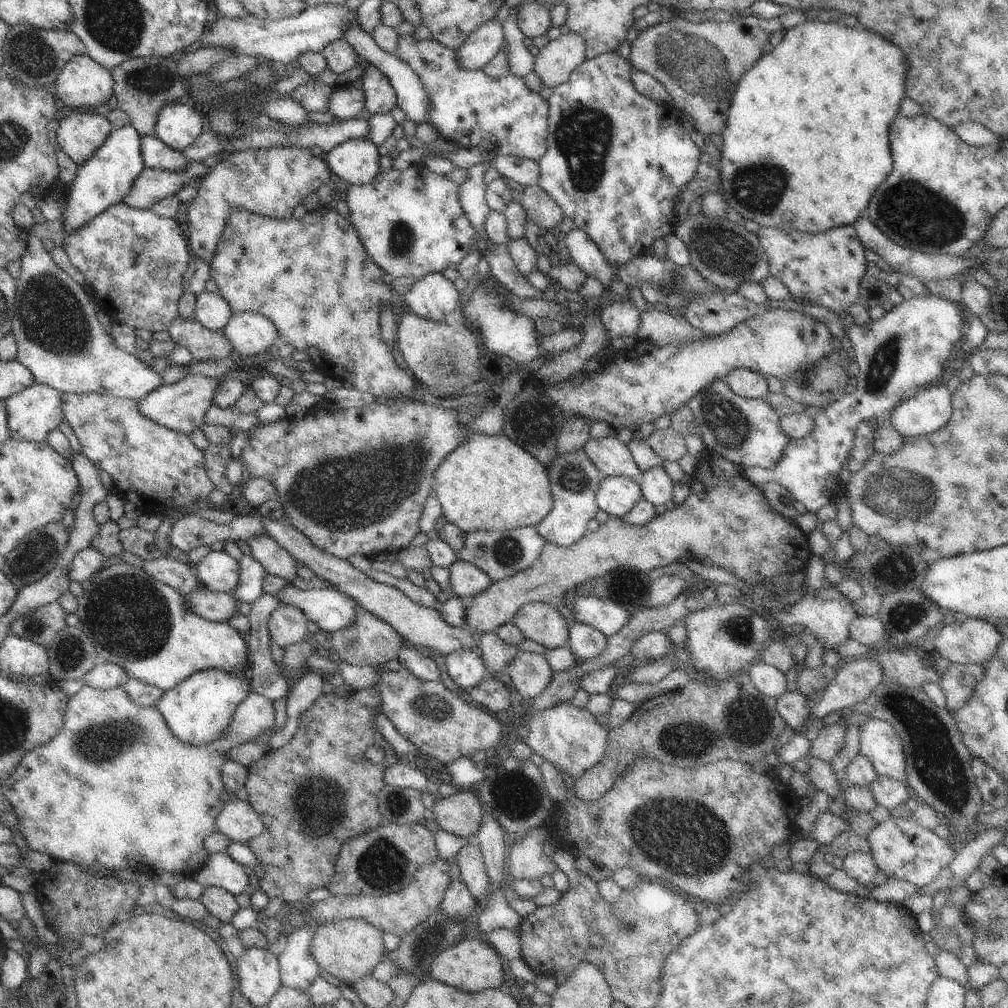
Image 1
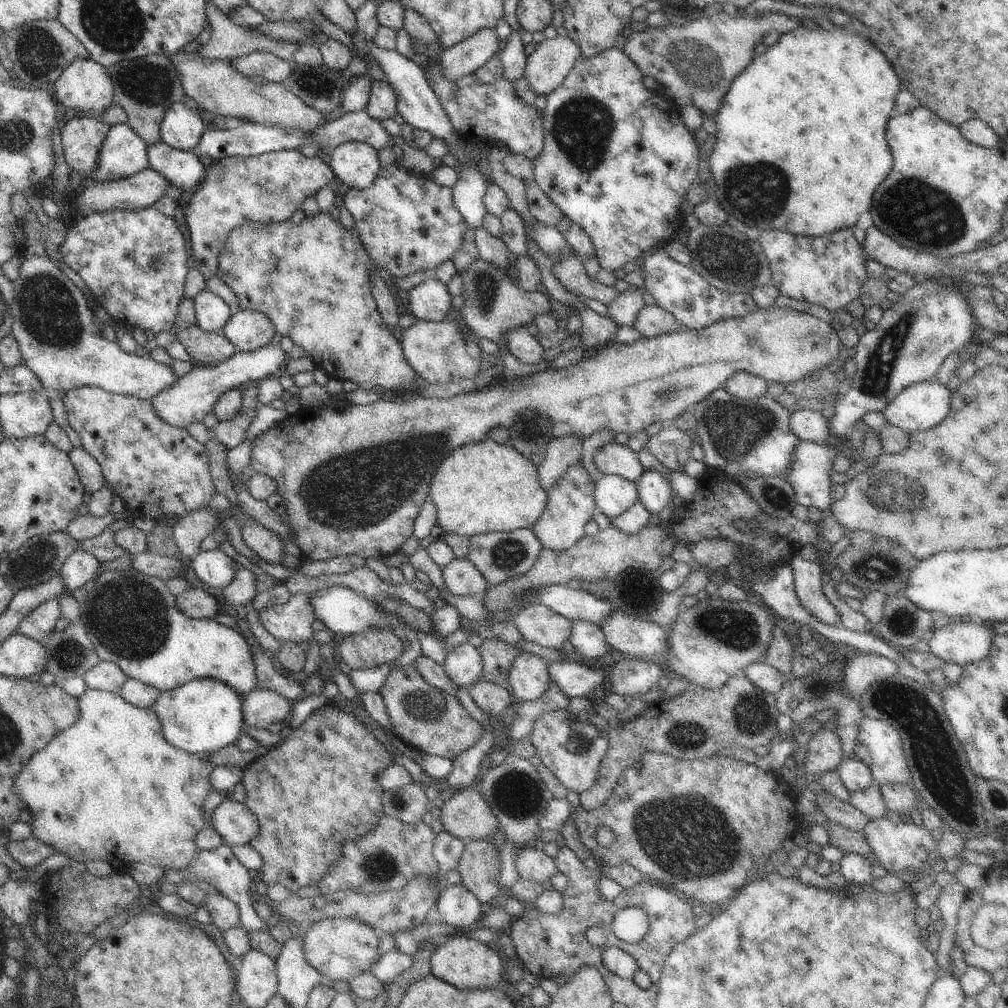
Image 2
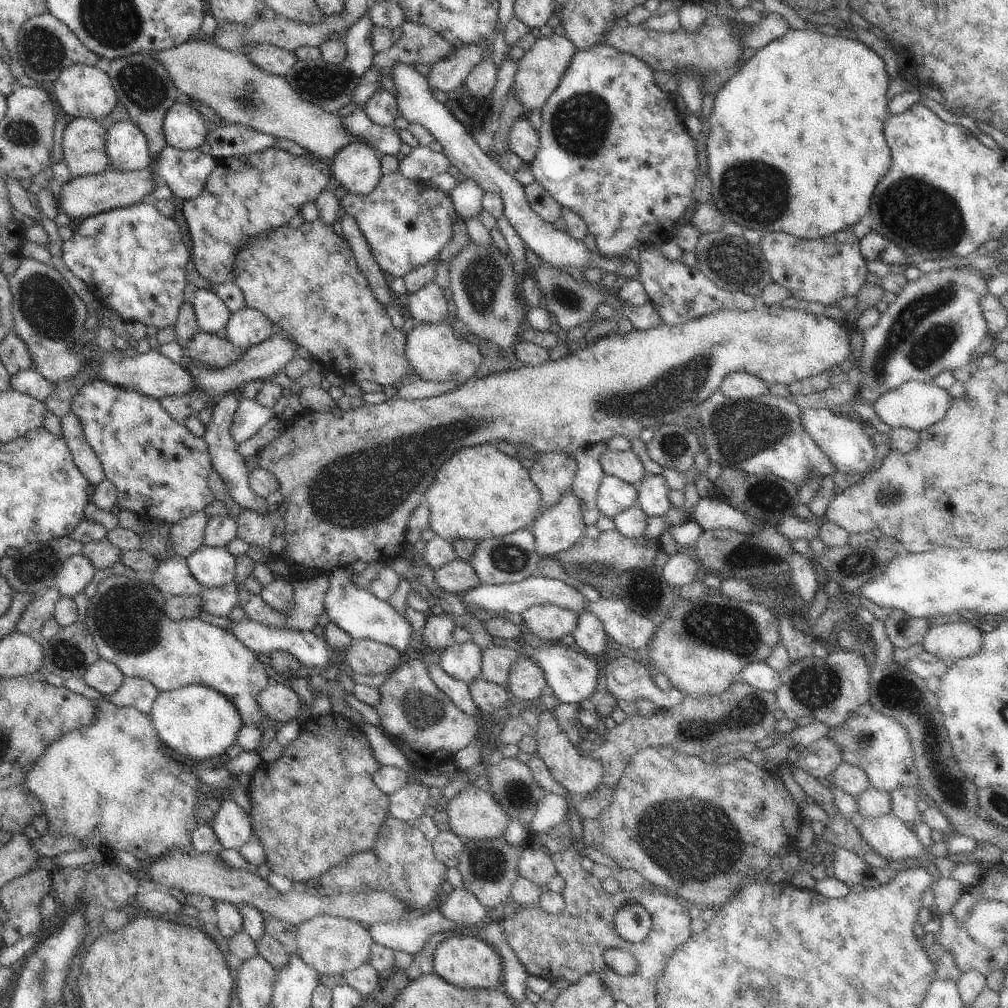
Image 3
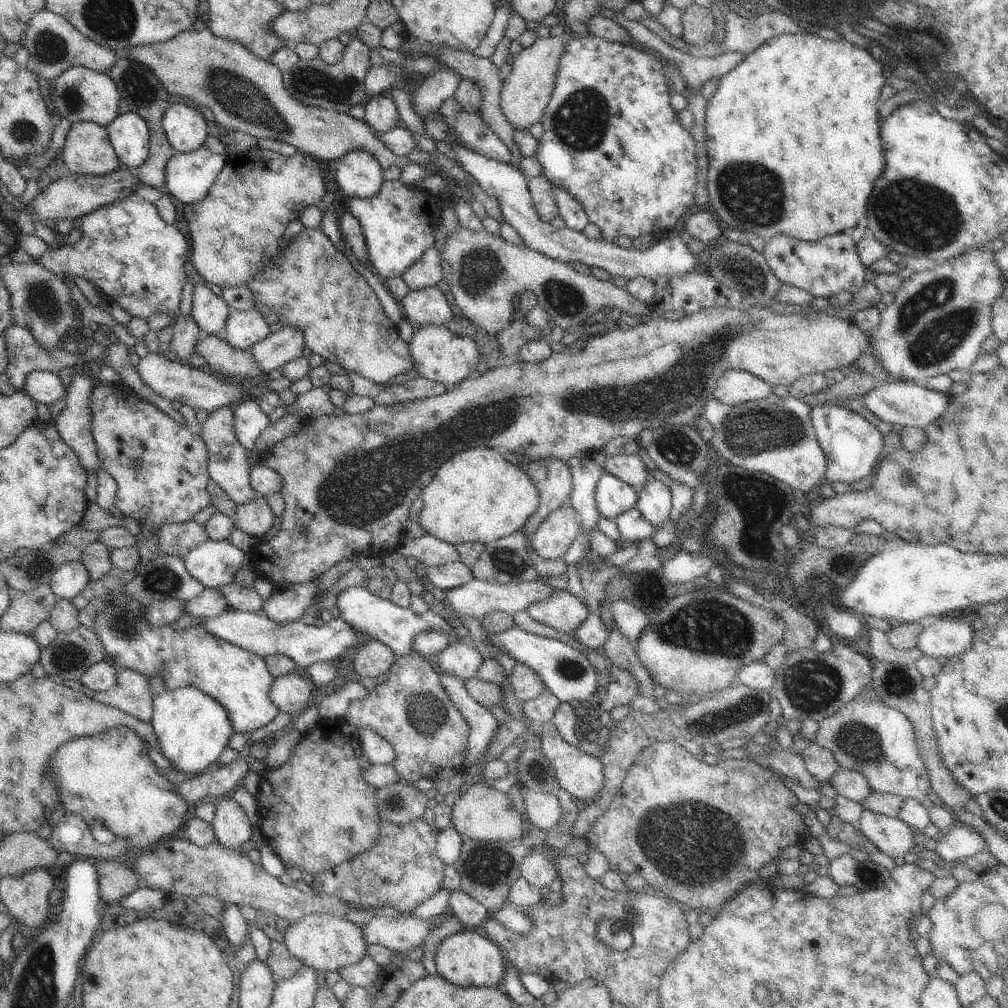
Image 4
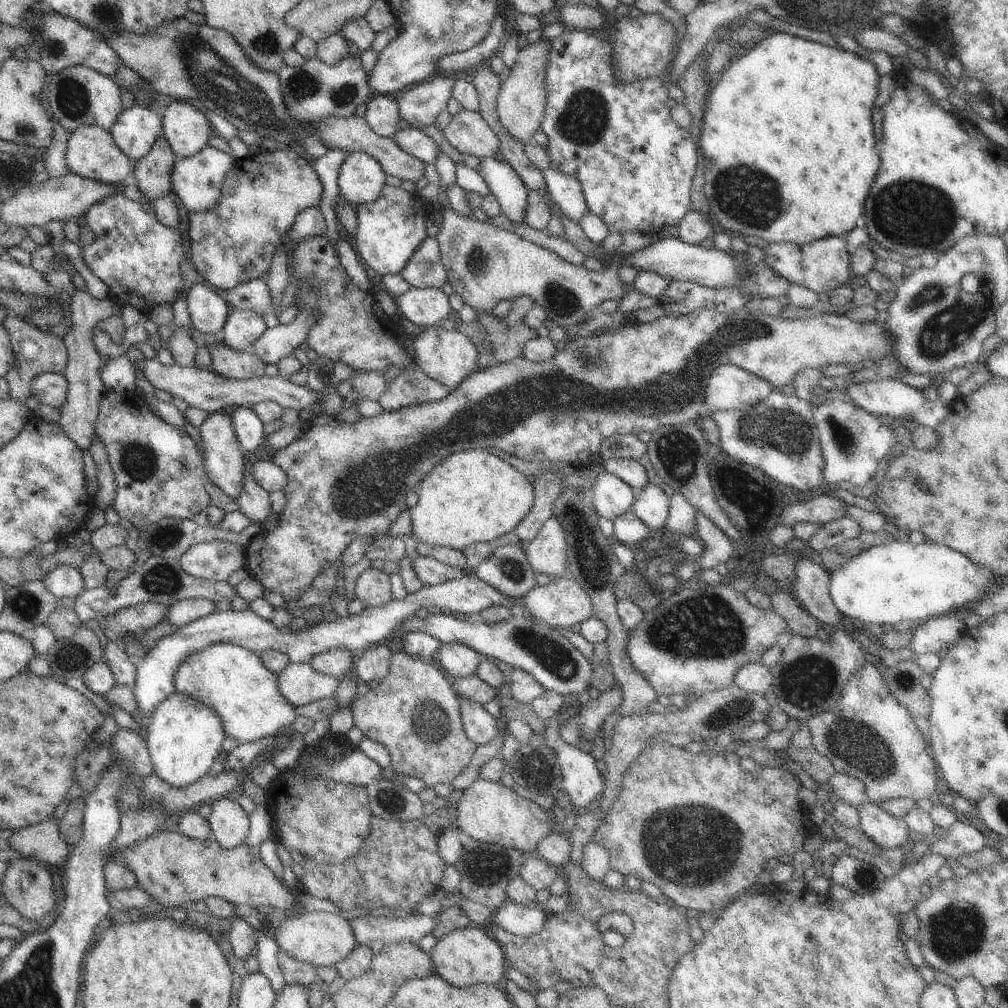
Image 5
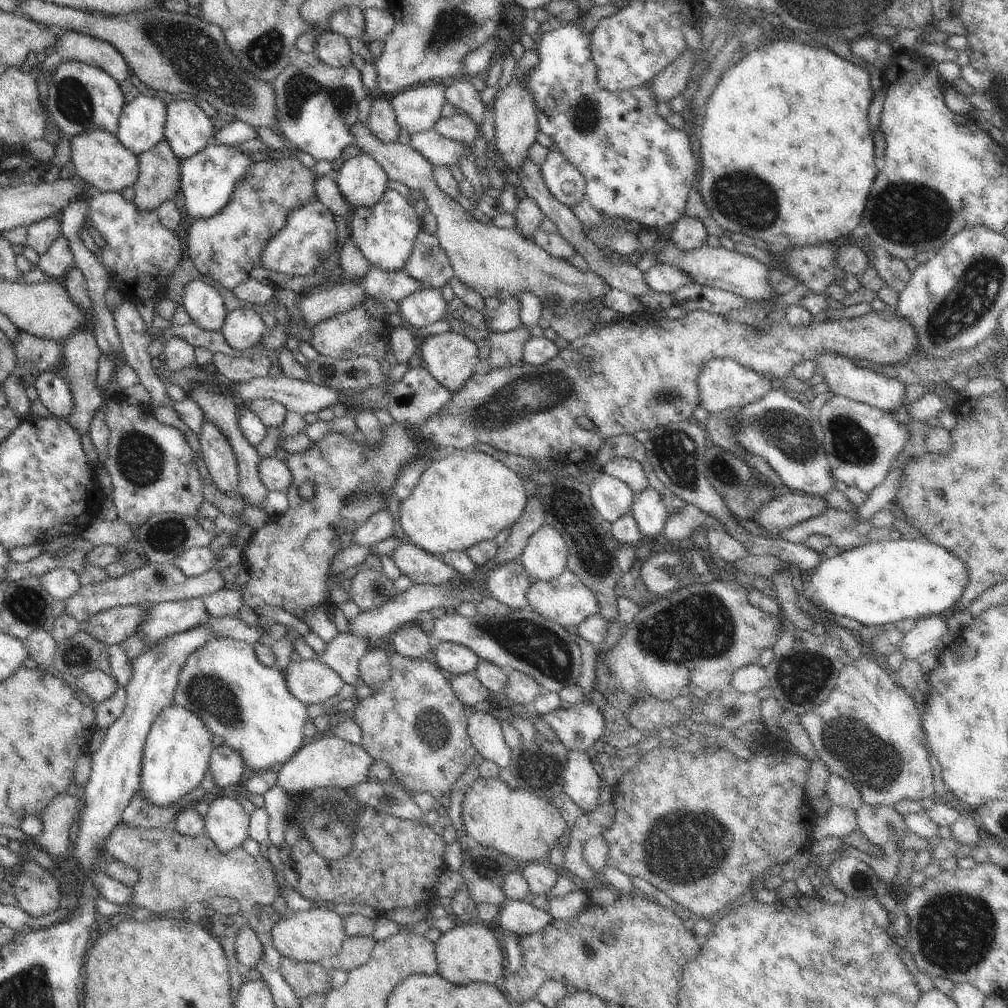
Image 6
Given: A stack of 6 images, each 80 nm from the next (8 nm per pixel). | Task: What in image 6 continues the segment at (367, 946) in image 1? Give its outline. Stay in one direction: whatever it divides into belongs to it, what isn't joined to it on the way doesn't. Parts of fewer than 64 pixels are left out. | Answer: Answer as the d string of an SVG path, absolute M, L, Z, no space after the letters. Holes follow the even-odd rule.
M330 908L299 911L283 916L271 929L273 945L281 956L301 963L326 963L334 958L347 939L343 918Z

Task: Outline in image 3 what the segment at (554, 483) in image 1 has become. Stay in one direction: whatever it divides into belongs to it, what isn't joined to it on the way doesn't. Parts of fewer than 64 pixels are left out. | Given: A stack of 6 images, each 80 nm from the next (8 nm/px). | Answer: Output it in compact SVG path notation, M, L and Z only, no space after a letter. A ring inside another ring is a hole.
M573 486L560 502L540 514L530 529L535 538L535 549L540 556L554 556L574 546L585 534L581 500L575 497Z

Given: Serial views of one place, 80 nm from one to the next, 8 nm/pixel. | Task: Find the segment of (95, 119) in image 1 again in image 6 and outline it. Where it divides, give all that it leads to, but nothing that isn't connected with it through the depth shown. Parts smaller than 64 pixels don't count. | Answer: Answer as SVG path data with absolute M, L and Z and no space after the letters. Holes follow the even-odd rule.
M96 129L89 133L70 138L71 158L74 174L83 181L90 183L99 191L121 192L122 188L133 185L139 175L138 159L126 148L115 134L107 130Z

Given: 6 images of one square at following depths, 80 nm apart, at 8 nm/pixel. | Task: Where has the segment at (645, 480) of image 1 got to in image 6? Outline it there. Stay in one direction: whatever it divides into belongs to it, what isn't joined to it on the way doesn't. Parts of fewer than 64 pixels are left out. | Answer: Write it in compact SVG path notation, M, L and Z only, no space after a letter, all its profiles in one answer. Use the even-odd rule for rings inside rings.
M648 486L640 494L636 494L630 512L638 523L644 541L661 541L669 514L664 499L654 487Z

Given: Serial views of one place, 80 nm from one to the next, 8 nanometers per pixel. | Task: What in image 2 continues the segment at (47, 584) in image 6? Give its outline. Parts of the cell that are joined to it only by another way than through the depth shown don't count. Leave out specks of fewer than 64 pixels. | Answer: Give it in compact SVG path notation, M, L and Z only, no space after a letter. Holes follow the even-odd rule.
M76 549L62 565L60 573L66 583L66 593L84 586L88 580L94 579L98 570L99 560L90 551Z

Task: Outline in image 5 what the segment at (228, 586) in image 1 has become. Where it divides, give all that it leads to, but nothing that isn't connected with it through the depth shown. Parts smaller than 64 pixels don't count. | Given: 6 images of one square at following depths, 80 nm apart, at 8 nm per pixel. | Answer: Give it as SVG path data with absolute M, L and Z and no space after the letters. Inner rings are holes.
M220 539L198 543L180 558L184 572L207 581L227 581L236 570L245 567L246 546Z

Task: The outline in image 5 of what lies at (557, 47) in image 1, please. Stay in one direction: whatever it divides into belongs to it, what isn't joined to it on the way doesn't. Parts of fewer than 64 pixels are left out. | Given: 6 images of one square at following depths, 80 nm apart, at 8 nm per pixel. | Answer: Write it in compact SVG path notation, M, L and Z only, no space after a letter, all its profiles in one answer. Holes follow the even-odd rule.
M541 39L519 49L507 80L501 84L497 98L497 113L500 122L524 144L532 141L532 136L540 130L545 118L548 98L547 70L551 57L551 39Z

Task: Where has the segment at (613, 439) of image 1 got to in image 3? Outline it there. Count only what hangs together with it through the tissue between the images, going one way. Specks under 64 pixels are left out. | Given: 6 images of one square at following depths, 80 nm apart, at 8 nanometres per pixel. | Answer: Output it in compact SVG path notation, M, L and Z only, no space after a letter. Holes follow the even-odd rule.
M606 449L600 459L606 475L614 475L637 486L646 476L645 466L630 449L615 451Z

